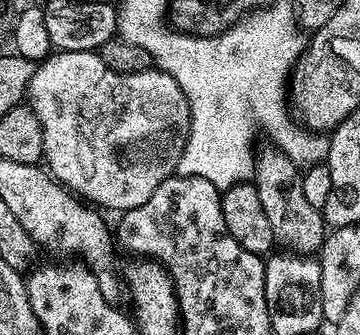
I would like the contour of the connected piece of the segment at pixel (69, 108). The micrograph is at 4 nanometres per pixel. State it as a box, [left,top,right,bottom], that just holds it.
[26,51,191,214]

